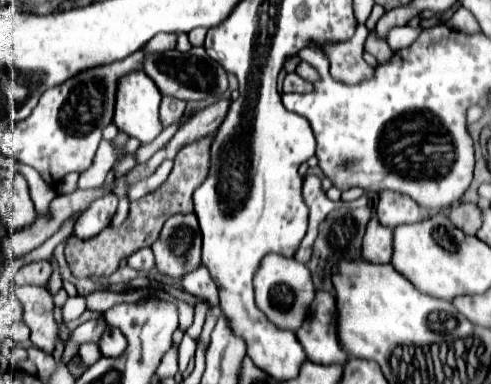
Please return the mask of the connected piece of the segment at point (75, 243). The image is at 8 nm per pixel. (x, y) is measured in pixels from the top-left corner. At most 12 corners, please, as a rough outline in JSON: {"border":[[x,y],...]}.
{"border":[[211,137],[177,153],[163,187],[133,201],[119,229],[65,249],[75,277],[109,277],[155,243],[167,217],[193,211]]}

